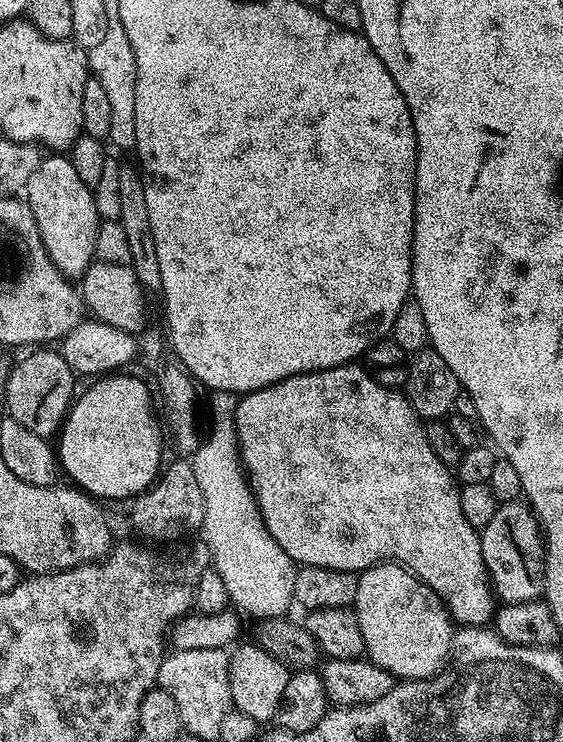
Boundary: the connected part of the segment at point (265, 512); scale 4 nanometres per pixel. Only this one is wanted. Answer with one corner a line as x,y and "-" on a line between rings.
341,366
339,368
324,368
320,372
299,372
297,376
291,376
285,380
279,380
277,384
271,384
265,388
259,388
256,392
247,393
236,406
236,437
240,443
242,461
248,467
247,479
253,489
264,487
266,491
258,496
260,515
264,517
264,525
279,542
280,548
297,565
322,566
333,568
343,572
361,573
373,564
391,562
401,564
408,569
413,576
417,576
422,583
429,588
432,578
442,578
442,574
434,572
454,572
446,570
444,564
444,552
448,554
448,526
444,528
440,518
446,518
448,512
448,496
454,498
454,502
460,502
460,488
454,479
453,473
430,450
430,442
425,425
421,417
417,416
412,404
408,401
403,391
386,388
379,383
375,375
367,376
356,366

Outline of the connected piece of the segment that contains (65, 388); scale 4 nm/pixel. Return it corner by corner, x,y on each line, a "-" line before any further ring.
40,346
29,352
32,353
22,357
17,364
13,363
8,369
8,380
2,385
4,404
8,407
6,412
18,422
22,422
26,430
45,438
52,438
59,433
68,410
74,403
77,377
72,368
66,366
59,351

